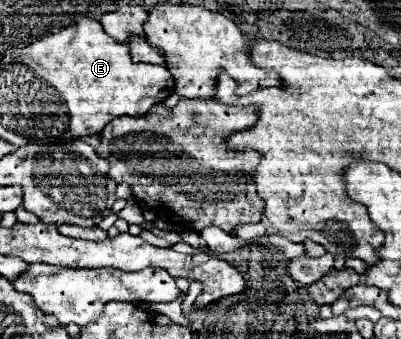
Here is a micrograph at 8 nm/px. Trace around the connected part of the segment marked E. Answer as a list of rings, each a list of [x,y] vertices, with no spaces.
[[[79,16],[77,22],[59,30],[59,34],[51,34],[47,38],[39,38],[25,46],[21,56],[17,58],[19,66],[27,66],[25,70],[33,78],[41,78],[41,82],[49,82],[57,94],[61,94],[61,106],[65,106],[65,138],[81,138],[99,134],[107,122],[117,116],[141,116],[147,114],[153,104],[163,102],[173,92],[173,76],[165,66],[153,64],[135,64],[131,62],[129,48],[125,42],[117,42],[109,34],[105,34],[99,20],[89,16]]]

